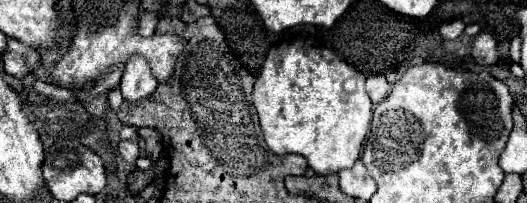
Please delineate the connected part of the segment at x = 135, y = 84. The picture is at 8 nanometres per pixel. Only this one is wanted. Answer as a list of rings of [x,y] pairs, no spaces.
[[[132,56],[132,60],[128,62],[128,68],[122,74],[122,82],[120,82],[120,92],[124,96],[124,102],[140,102],[148,98],[156,86],[158,82],[152,80],[146,60]]]

